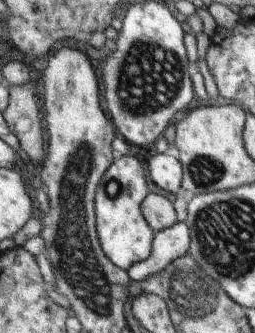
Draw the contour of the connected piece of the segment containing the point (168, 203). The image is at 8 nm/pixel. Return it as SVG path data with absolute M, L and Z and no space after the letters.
M152 192L144 200L143 214L144 218L147 218L147 221L151 223L151 227L156 233L172 228L179 222L175 203L168 196L156 194L156 192Z

